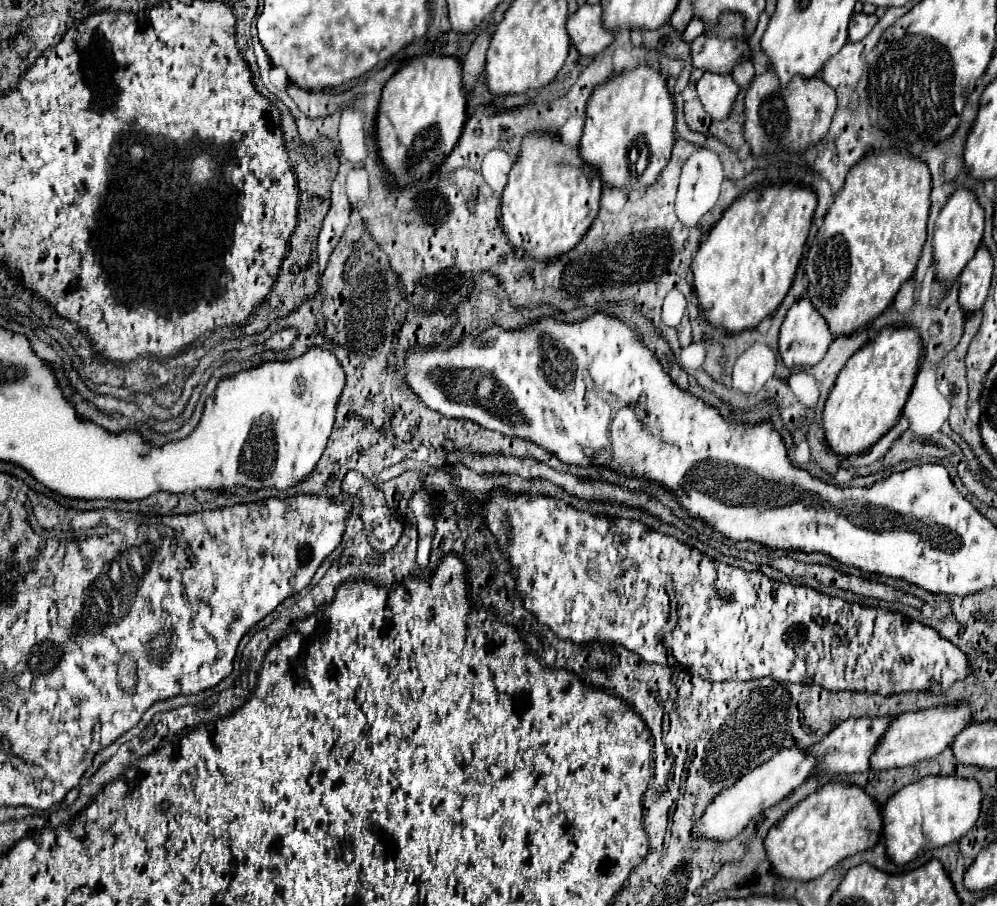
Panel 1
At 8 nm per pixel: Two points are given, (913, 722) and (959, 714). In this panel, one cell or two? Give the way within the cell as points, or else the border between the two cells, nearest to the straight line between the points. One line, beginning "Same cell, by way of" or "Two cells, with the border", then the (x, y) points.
Same cell, by way of (936, 727)

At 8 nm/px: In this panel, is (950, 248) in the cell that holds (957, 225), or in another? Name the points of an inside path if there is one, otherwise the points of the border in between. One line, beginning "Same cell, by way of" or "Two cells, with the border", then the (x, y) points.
Same cell, by way of (956, 237)

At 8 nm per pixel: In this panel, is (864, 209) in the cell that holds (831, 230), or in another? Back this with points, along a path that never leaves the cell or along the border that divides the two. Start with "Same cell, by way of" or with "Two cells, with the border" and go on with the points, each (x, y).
Same cell, by way of (847, 221)

